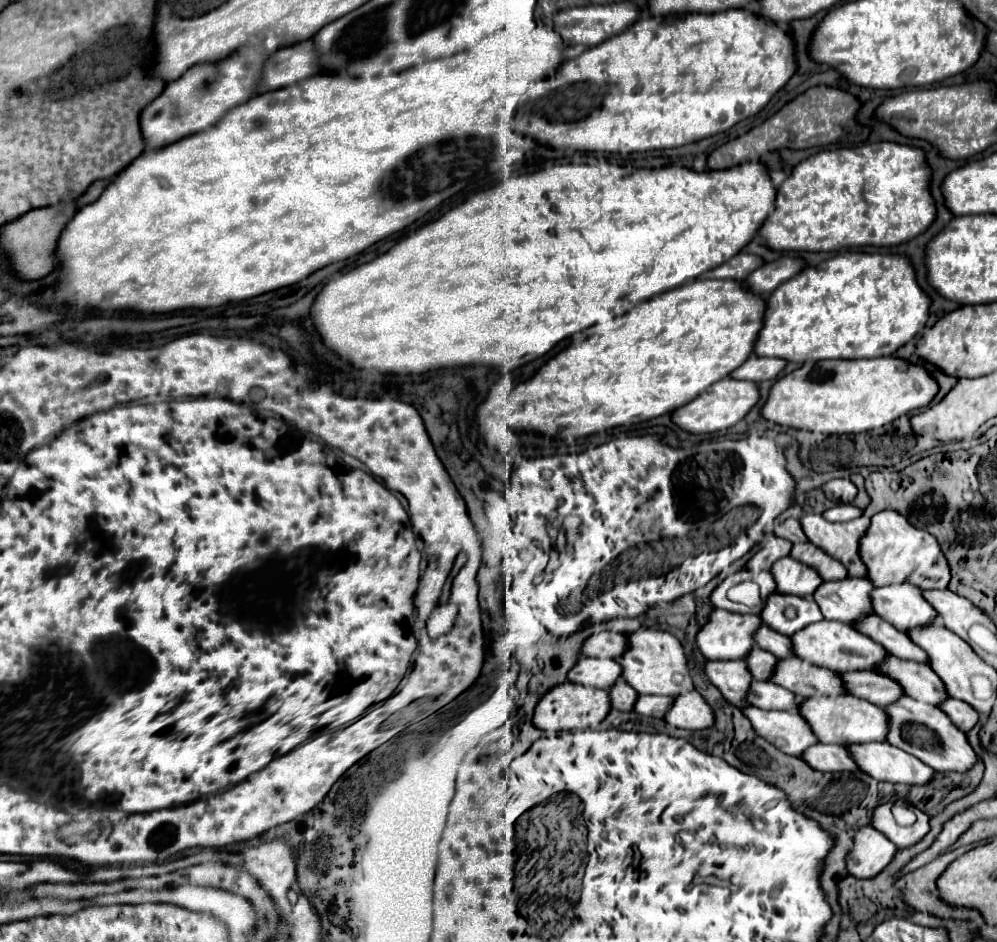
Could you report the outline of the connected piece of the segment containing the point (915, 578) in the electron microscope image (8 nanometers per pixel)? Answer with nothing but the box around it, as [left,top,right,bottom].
[860,509,948,589]

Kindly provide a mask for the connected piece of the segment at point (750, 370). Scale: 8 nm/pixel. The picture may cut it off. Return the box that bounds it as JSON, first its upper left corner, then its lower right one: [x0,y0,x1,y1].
[732,355,786,383]

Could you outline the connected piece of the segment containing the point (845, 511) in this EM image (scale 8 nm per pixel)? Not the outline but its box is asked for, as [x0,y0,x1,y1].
[824,505,862,521]

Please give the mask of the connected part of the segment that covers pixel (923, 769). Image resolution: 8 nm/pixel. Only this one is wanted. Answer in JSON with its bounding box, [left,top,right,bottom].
[846,741,934,785]

